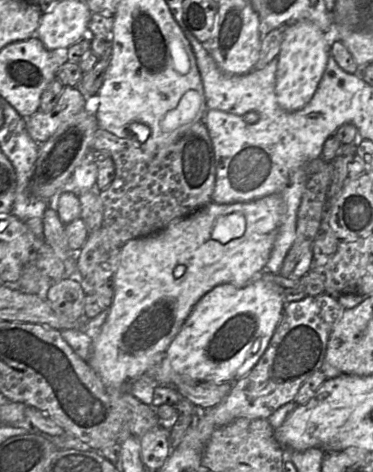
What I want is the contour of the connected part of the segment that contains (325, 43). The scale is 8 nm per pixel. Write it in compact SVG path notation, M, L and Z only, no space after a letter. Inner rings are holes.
M310 21L285 25L289 26L277 57L276 93L280 106L288 112L294 112L304 108L314 96L326 69L333 41Z

